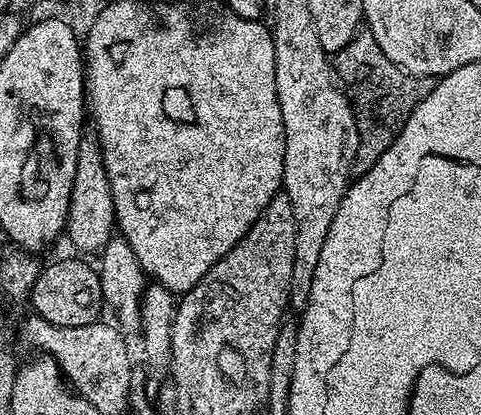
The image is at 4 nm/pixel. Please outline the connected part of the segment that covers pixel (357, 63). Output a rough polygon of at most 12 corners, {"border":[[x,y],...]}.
{"border":[[358,31],[335,72],[355,119],[360,175],[395,143],[432,77]]}

